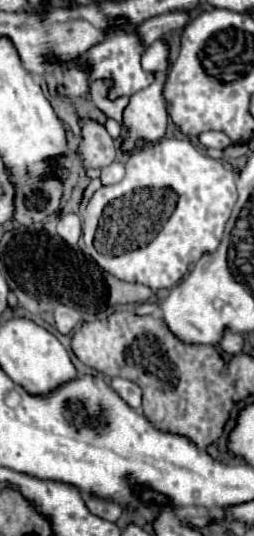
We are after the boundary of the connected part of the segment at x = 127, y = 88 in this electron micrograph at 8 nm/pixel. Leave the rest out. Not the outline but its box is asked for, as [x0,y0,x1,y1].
[49,17,155,101]

